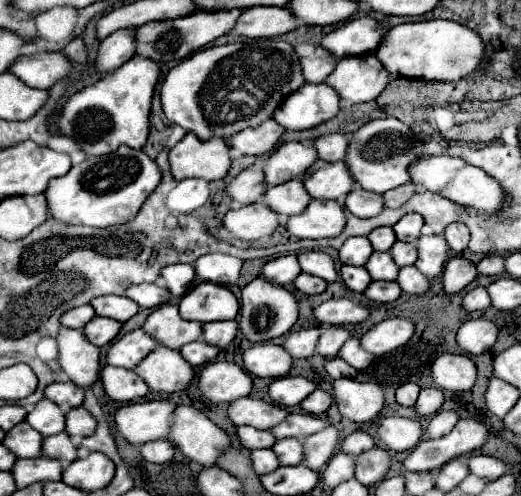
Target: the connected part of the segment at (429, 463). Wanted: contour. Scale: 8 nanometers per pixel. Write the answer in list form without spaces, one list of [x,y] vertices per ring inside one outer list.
[[[460,419],[456,427],[440,439],[420,441],[404,461],[406,471],[434,471],[450,459],[480,449],[488,439],[488,429],[476,419]]]

